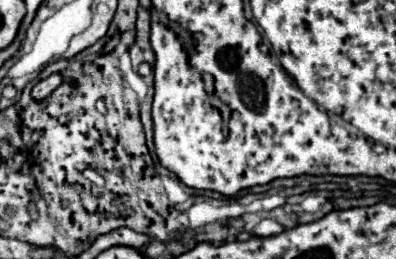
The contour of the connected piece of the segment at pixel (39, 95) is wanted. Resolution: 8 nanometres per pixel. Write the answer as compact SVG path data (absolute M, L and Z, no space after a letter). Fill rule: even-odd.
M56 74L40 80L40 82L32 88L32 98L34 98L36 102L42 102L54 88L58 88L58 84L60 84L60 76L56 76Z

